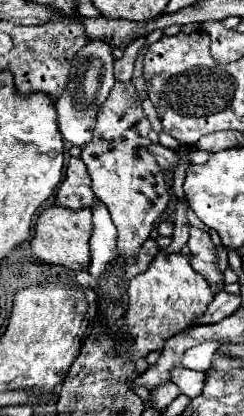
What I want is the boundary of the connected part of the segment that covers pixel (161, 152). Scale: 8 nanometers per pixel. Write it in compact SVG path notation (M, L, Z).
M154 144L154 146L150 146L150 152L156 156L156 160L158 160L158 164L160 164L162 170L172 170L174 164L178 162L178 158L174 156L174 152L168 150L168 148L164 148L162 144Z

